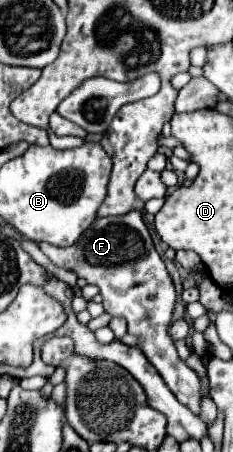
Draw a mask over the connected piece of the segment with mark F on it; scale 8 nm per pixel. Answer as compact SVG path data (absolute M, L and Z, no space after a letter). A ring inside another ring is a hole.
M130 211L118 217L98 217L70 247L52 247L40 243L44 255L60 267L72 269L78 277L100 287L104 297L104 309L114 317L124 317L128 321L128 333L140 341L142 353L162 375L176 399L186 405L192 413L200 413L200 379L176 353L174 341L168 337L168 327L172 321L172 309L176 301L176 291L172 279L152 245L148 227L142 221L140 211Z

